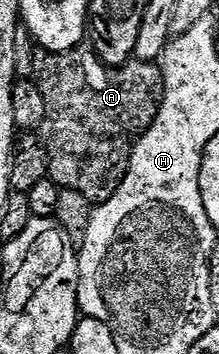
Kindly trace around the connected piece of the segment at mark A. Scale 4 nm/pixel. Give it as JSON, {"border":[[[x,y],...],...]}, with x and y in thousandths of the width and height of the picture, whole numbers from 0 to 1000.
{"border":[[[384,130],[311,147],[219,147],[205,161],[183,181],[183,271],[201,280],[205,339],[174,359],[174,381],[219,438],[219,508],[265,534],[315,531],[416,571],[493,565],[566,508],[584,446],[626,393],[708,345],[749,271],[735,195],[708,178],[616,164],[539,192],[498,192],[434,144]]]}

